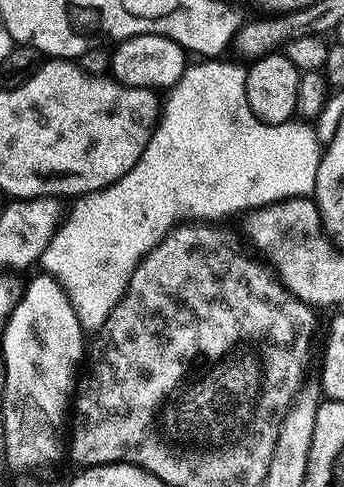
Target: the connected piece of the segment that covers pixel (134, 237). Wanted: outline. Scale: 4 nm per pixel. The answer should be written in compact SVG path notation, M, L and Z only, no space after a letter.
M207 58L202 62L195 62L199 64L192 63L183 71L179 81L175 83L175 87L166 93L167 100L165 96L161 104L159 122L155 125L155 130L151 133L149 142L145 146L141 158L133 166L133 170L129 170L129 174L125 174L118 182L110 184L108 188L103 188L99 192L88 192L87 195L78 197L72 203L75 205L69 208L65 219L59 225L59 229L55 231L53 238L47 244L41 261L42 271L54 278L67 292L67 298L83 327L84 333L94 334L98 332L99 327L105 322L105 318L109 318L113 306L117 306L117 302L125 294L133 270L165 239L172 228L184 222L215 222L211 220L219 220L222 216L229 215L230 212L241 214L246 210L259 208L261 205L275 204L278 200L290 200L293 196L310 197L314 193L317 182L317 166L321 155L321 140L319 144L318 138L309 129L311 127L303 122L298 122L299 124L295 124L296 122L266 124L258 120L253 114L253 110L249 110L249 102L245 98L247 68L239 62L226 64L225 61L226 59L223 58Z

